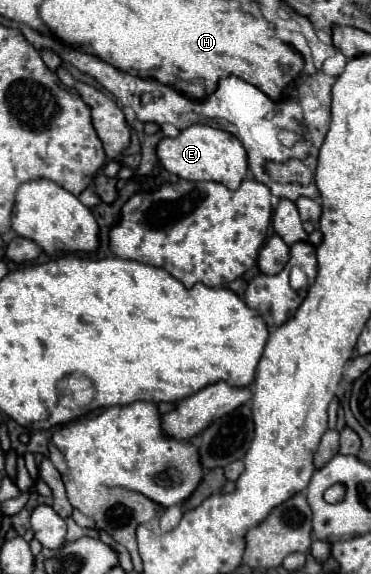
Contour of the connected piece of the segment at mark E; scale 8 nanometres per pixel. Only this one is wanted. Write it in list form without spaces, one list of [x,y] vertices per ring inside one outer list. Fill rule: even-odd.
[[[191,125],[177,137],[163,137],[157,145],[157,157],[171,175],[187,181],[217,181],[229,189],[237,189],[247,175],[247,153],[241,141],[231,133],[209,125]]]

